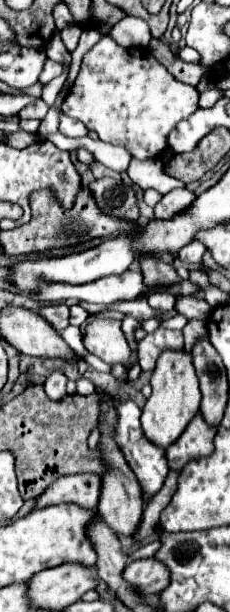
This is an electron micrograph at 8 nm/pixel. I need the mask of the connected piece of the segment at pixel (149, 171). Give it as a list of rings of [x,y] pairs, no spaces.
[[[153,159],[153,161],[131,161],[127,175],[131,177],[133,183],[137,183],[141,189],[157,189],[159,193],[167,193],[175,187],[183,187],[185,183],[181,183],[175,177],[169,177],[163,171],[163,163],[161,159]]]

